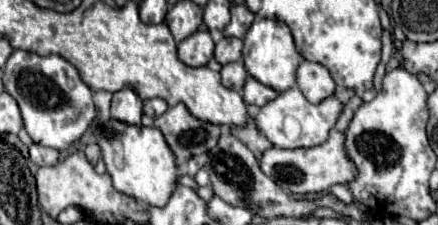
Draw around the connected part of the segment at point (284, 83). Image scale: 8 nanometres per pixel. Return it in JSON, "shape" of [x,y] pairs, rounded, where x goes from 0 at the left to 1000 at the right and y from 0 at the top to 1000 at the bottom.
{"shape":[[[582,84],[568,120],[568,147],[559,156],[559,209],[555,209],[555,262],[559,307],[573,342],[582,342],[591,369],[628,396],[632,413],[646,413],[674,378],[674,316],[692,253],[674,218],[664,129],[646,93],[623,84]]]}

